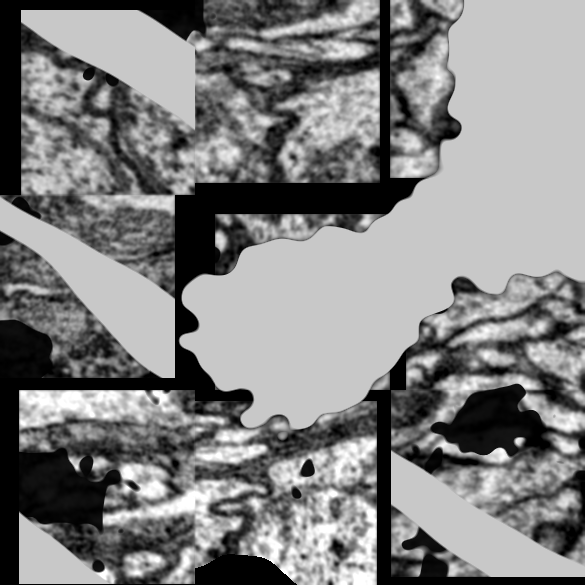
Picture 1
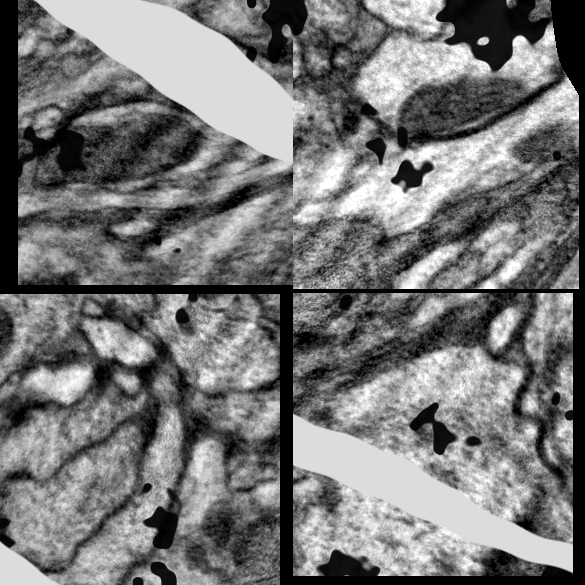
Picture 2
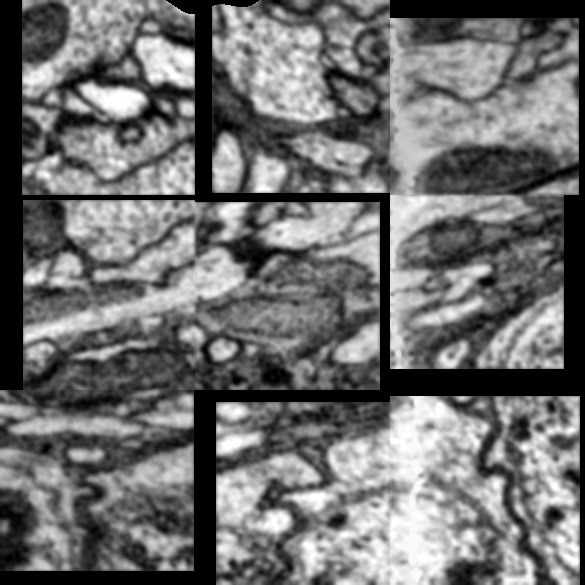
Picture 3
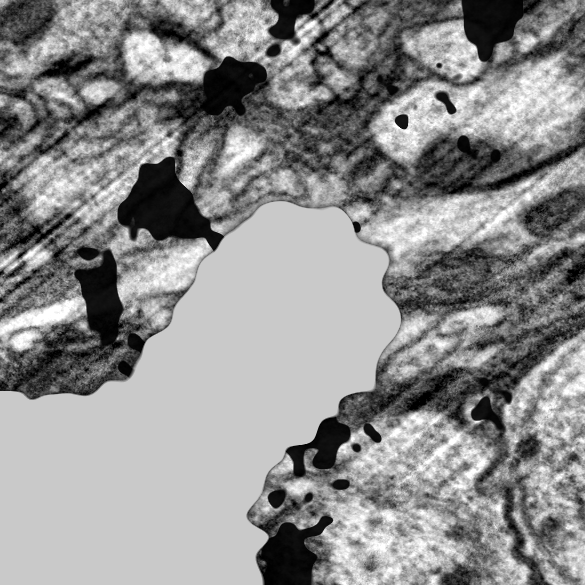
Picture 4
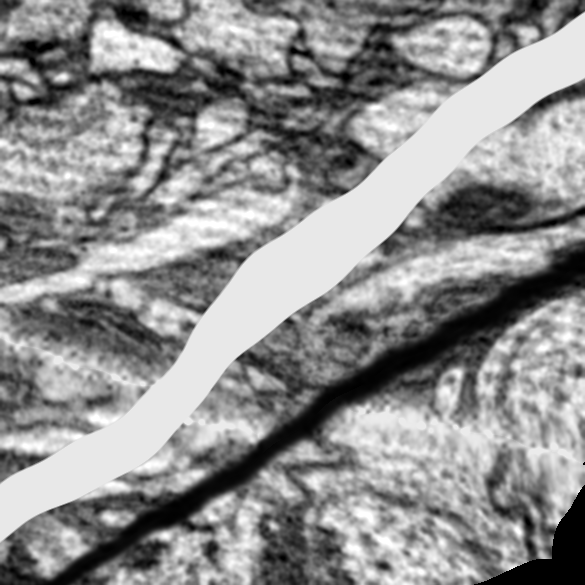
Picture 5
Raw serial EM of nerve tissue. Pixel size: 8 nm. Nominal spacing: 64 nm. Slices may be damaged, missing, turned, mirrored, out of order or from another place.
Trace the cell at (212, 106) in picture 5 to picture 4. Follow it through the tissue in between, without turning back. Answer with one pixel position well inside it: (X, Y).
(243, 145)

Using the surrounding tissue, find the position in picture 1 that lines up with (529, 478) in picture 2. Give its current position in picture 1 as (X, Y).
(105, 167)

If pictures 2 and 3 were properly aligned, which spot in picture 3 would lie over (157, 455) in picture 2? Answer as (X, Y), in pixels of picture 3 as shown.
(216, 173)

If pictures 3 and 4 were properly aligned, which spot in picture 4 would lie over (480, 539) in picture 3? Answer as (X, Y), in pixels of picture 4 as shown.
(477, 546)

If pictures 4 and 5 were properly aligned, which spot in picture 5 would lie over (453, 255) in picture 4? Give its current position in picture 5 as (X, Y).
(468, 289)

